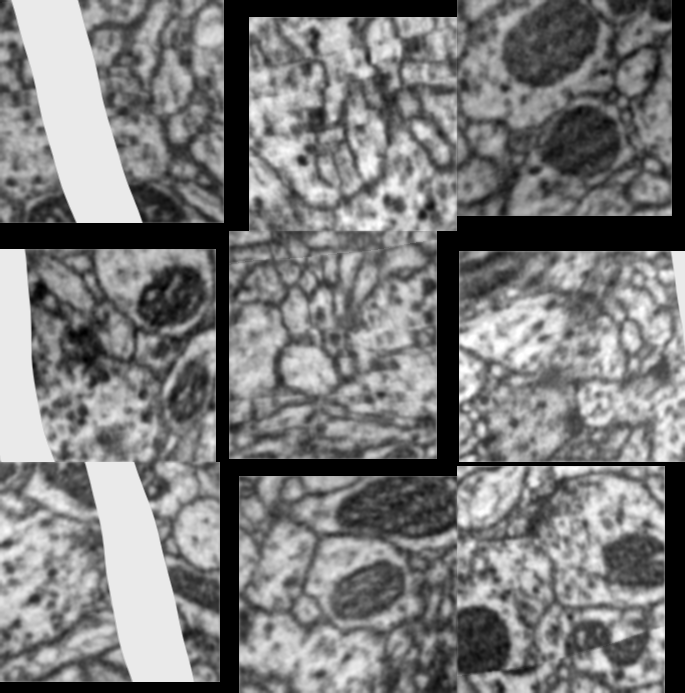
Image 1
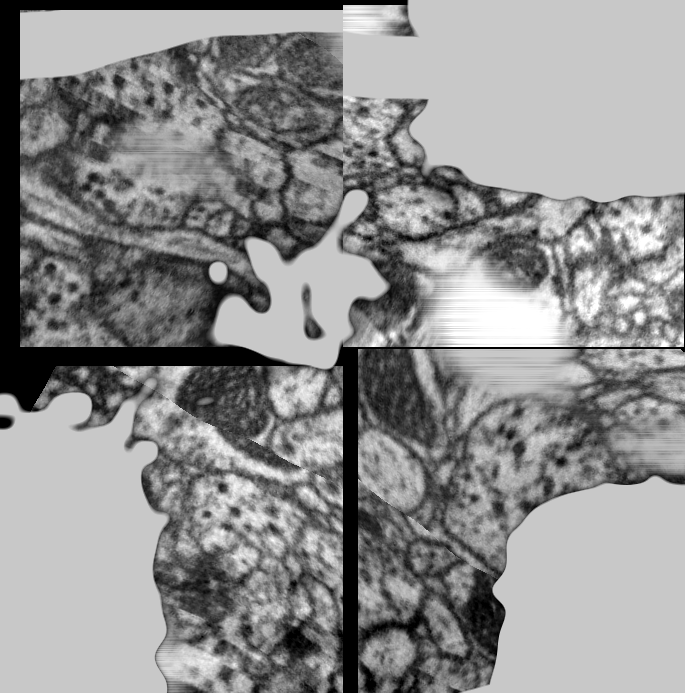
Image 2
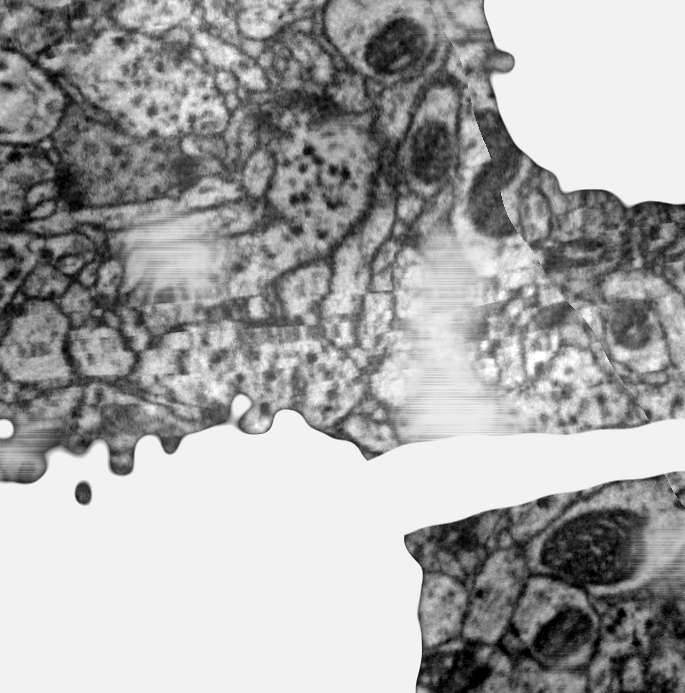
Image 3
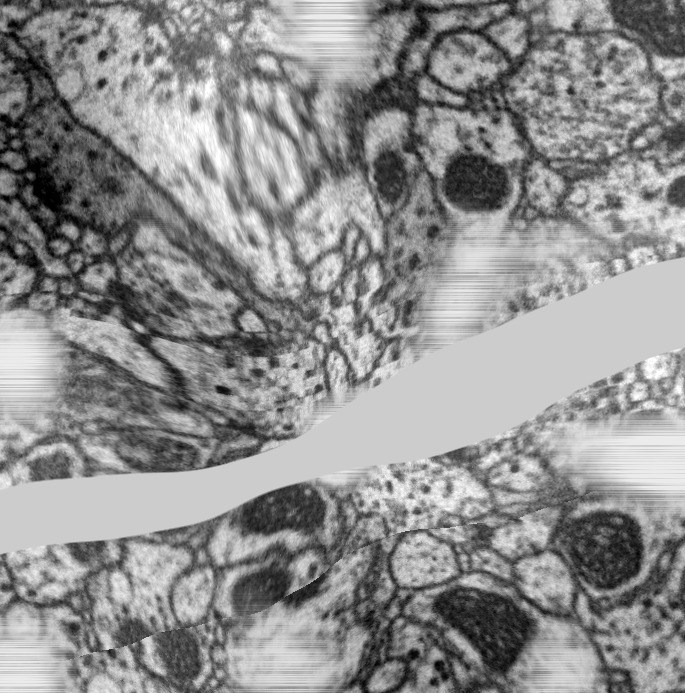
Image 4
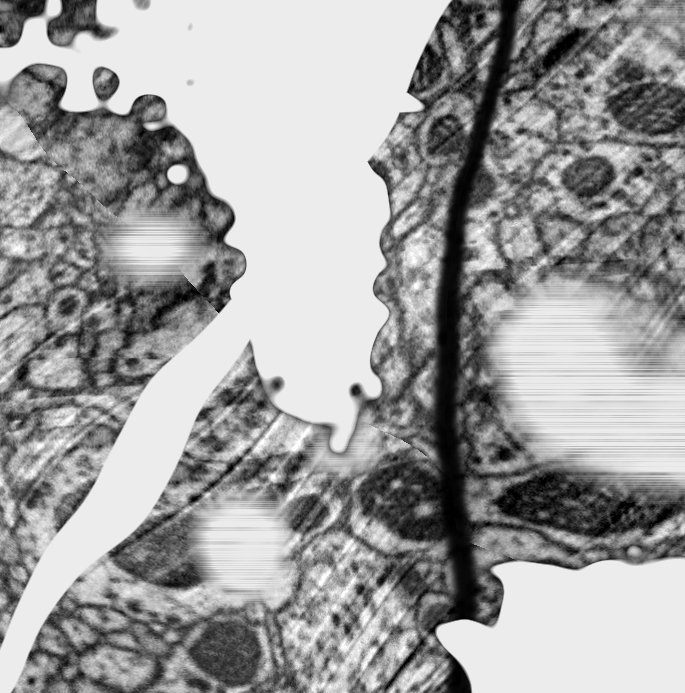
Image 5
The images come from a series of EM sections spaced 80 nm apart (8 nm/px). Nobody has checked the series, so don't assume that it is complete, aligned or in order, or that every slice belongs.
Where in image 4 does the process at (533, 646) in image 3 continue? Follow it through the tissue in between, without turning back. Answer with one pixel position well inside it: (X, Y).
(546, 583)

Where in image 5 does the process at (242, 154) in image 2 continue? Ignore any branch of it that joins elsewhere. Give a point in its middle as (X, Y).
(52, 366)

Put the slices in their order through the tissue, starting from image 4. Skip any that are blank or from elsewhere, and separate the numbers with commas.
4, 2, 3, 1, 5

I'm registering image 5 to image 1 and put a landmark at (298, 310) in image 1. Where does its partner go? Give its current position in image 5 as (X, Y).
(67, 313)

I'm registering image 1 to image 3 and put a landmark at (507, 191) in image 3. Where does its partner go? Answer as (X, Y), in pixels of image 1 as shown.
(535, 677)

